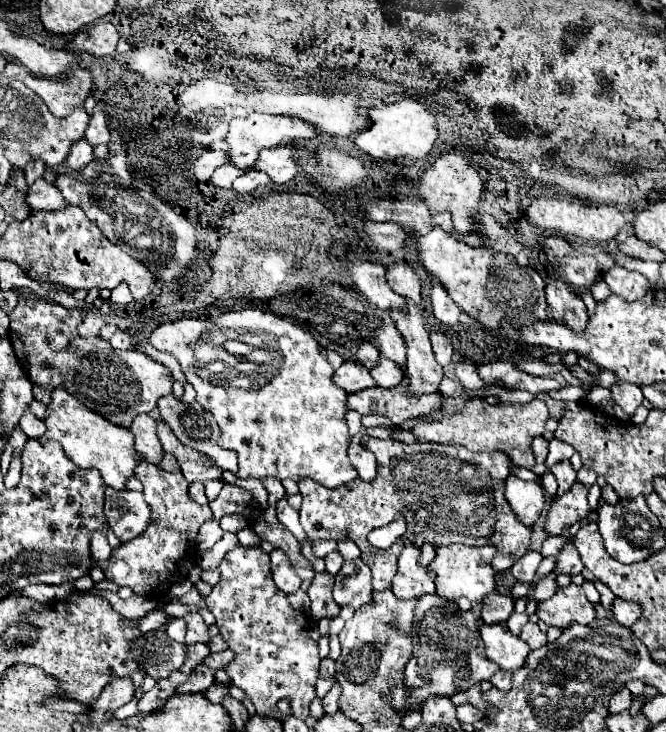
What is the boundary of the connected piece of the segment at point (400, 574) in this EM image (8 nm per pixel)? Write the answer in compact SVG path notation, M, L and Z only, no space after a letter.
M405 543L403 553L399 555L399 571L393 577L391 591L399 599L411 599L425 593L435 593L435 571L419 565L421 549L415 543Z

